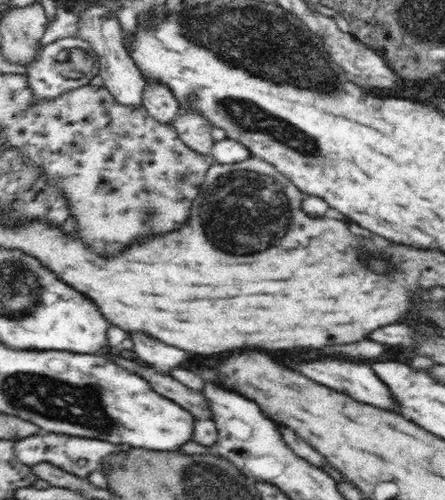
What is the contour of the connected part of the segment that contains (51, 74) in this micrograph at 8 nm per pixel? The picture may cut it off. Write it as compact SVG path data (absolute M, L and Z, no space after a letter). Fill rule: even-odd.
M76 35L61 38L42 46L41 53L37 55L37 59L27 63L25 66L27 67L25 77L28 78L30 89L38 101L39 99L51 100L73 89L90 85L95 75L100 73L97 53L93 51L90 43L87 43L85 39L77 38ZM63 48L76 48L89 52L95 62L90 74L82 79L65 79L60 73L59 66L55 60L57 53Z

